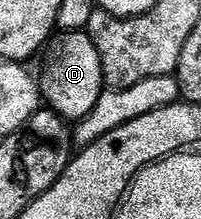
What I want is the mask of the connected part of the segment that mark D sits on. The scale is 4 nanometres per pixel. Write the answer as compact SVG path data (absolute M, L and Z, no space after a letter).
M85 31L57 33L50 41L45 53L48 62L42 76L39 75L39 93L47 107L64 117L68 122L82 120L95 108L100 94L105 91L103 67L100 66L100 54L96 51Z

